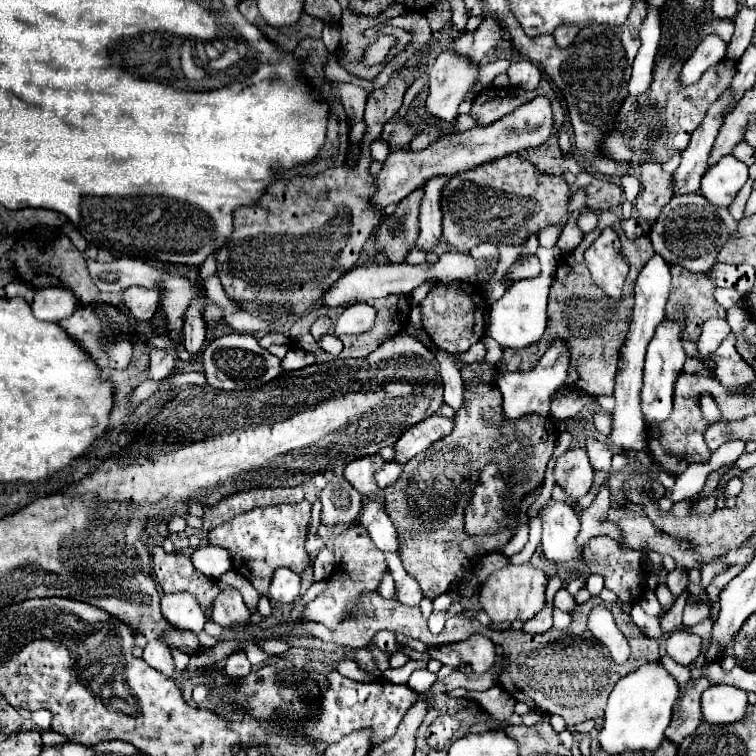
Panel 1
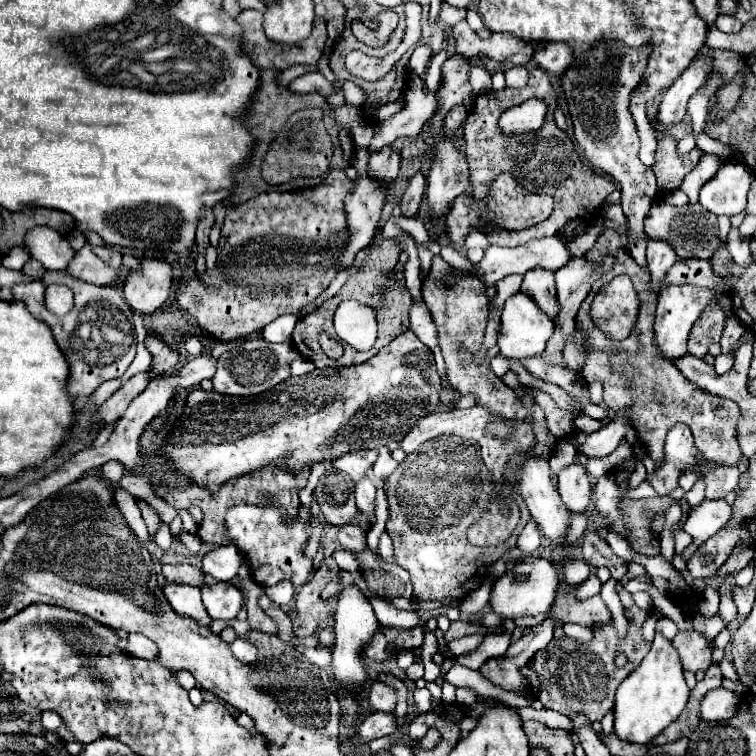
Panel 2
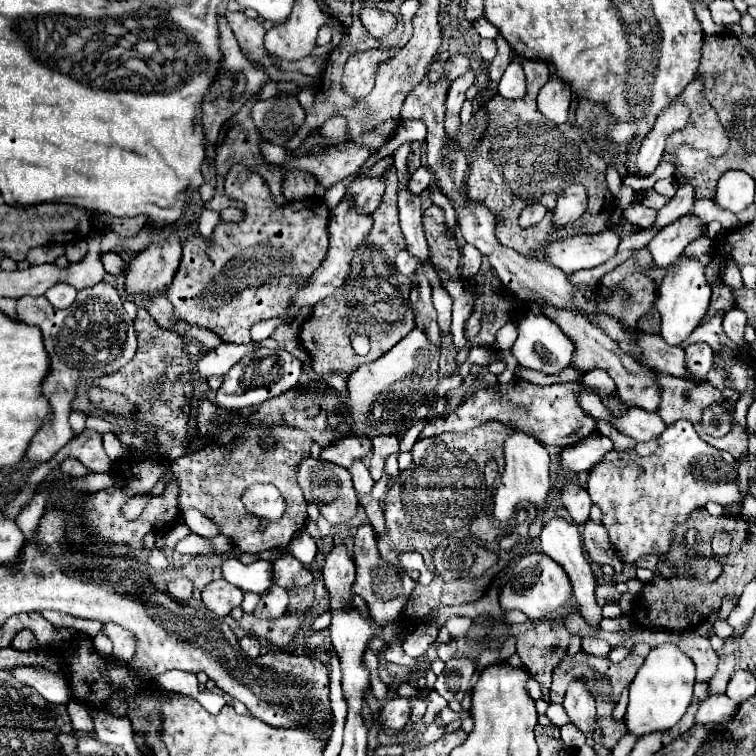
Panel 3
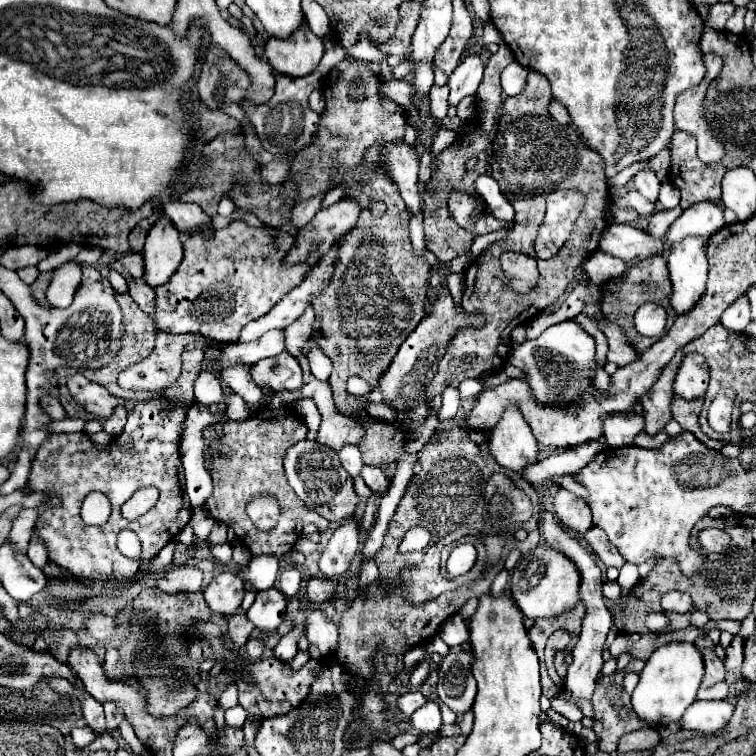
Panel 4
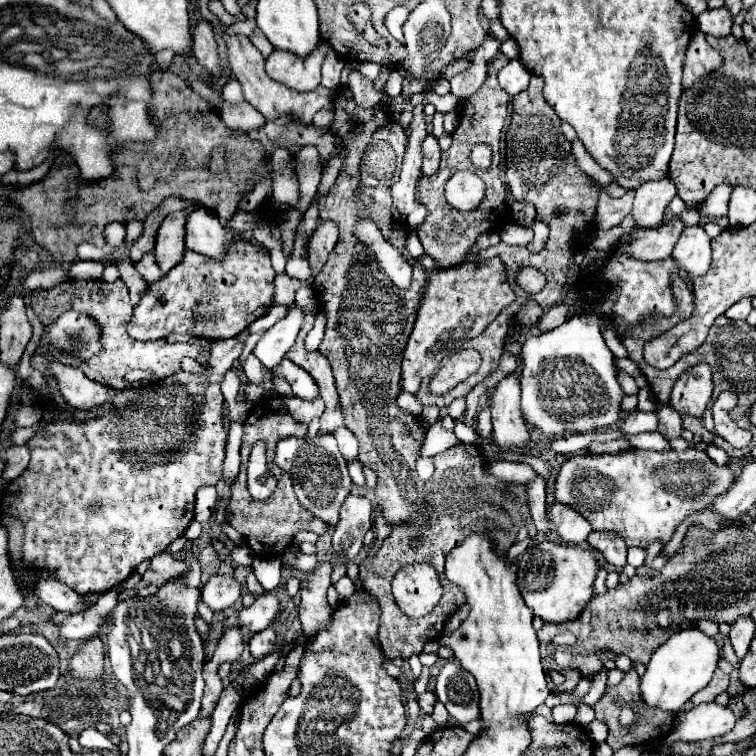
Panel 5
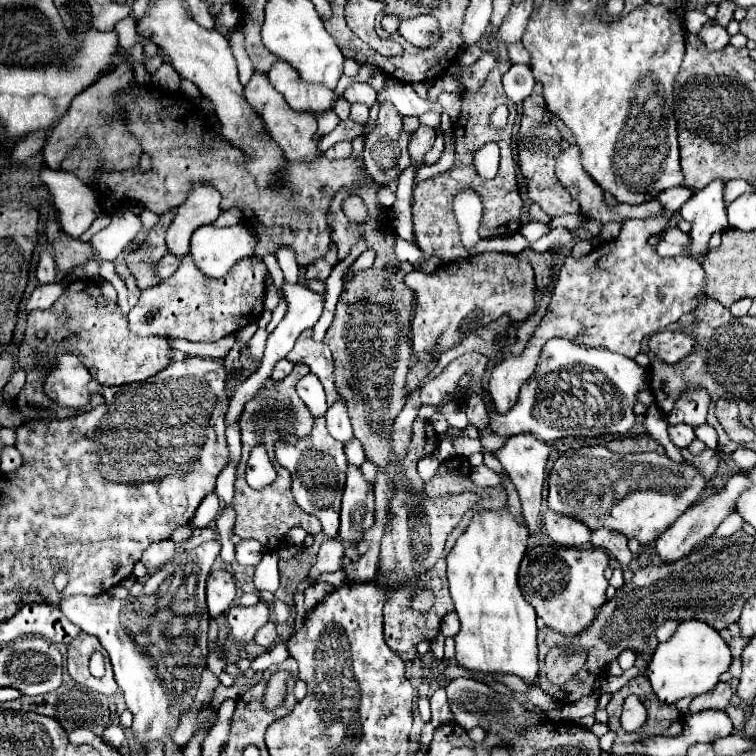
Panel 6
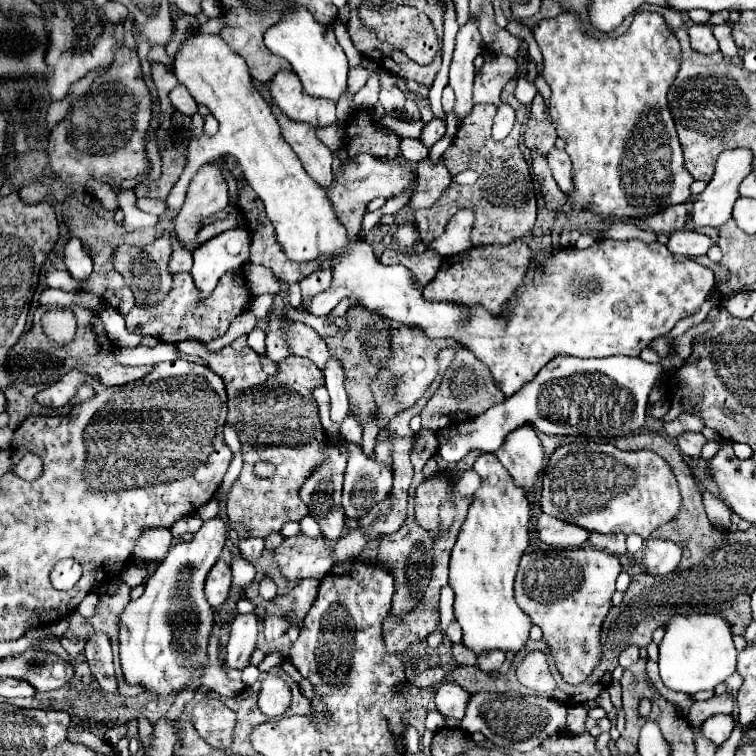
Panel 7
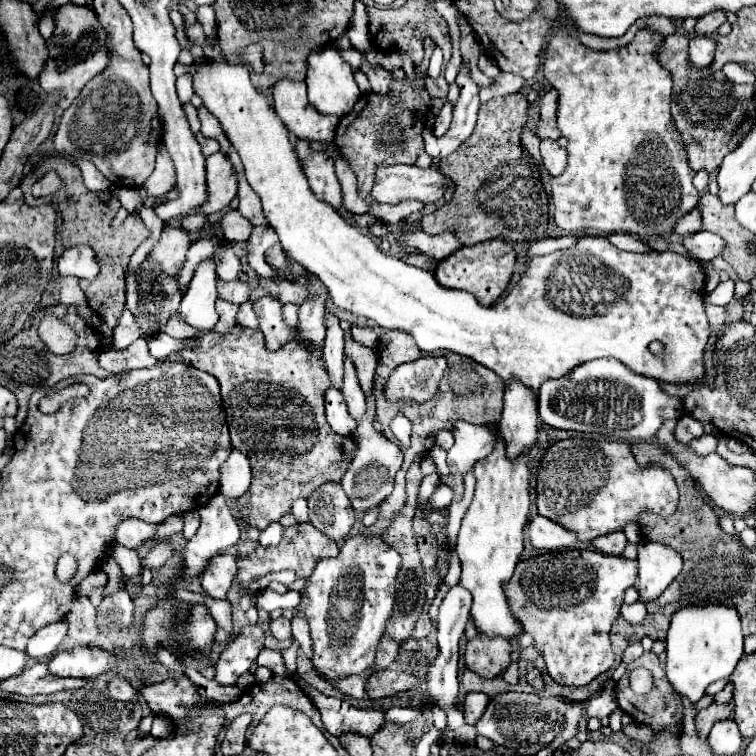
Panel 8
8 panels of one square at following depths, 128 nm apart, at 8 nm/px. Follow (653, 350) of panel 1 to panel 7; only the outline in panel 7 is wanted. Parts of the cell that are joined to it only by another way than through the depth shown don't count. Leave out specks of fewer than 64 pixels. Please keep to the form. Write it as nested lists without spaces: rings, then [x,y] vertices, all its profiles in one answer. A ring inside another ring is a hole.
[[[748,148],[724,150],[718,156],[716,172],[714,172],[712,180],[708,182],[706,190],[692,200],[690,220],[694,222],[694,226],[698,226],[698,228],[704,228],[704,226],[718,228],[724,222],[728,222],[730,216],[732,216],[732,206],[734,206],[734,202],[738,198],[738,184],[740,184],[740,180],[744,180],[744,176],[748,176],[750,170],[752,170],[752,152],[748,152]]]

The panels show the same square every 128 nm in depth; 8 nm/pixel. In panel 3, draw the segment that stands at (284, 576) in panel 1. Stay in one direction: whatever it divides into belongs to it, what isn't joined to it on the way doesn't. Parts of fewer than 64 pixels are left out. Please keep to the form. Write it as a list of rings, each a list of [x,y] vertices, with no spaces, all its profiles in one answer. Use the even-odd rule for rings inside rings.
[[[272,584],[268,588],[268,592],[262,594],[262,600],[258,604],[258,608],[254,610],[254,614],[258,618],[280,618],[288,608],[288,592],[286,588],[280,588],[276,584]]]

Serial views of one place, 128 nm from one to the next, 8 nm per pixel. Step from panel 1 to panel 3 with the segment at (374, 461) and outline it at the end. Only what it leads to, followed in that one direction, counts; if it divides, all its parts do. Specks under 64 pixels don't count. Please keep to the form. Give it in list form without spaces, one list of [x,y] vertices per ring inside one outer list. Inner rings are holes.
[[[348,436],[348,440],[340,440],[340,444],[332,444],[332,448],[322,448],[320,458],[332,464],[340,464],[342,468],[350,468],[352,462],[364,460],[372,450],[372,442],[364,440],[364,436]]]

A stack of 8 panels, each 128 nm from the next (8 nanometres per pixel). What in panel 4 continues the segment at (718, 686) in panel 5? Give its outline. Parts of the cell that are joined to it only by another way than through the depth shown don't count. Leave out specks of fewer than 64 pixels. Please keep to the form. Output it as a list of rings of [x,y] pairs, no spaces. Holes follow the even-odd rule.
[[[702,648],[700,650],[702,654],[702,660],[704,660],[704,678],[702,678],[702,686],[708,688],[720,680],[724,680],[724,666],[722,666],[722,660],[714,654],[714,650],[708,650],[708,648]]]

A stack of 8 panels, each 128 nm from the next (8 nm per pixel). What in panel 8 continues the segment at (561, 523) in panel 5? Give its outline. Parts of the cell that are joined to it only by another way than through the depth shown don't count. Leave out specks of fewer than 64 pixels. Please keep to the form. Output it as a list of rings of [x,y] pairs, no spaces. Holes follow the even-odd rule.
[[[536,516],[534,520],[530,520],[528,524],[528,538],[532,542],[534,548],[540,550],[558,550],[558,548],[570,548],[578,542],[576,534],[566,530],[564,526],[560,526],[558,522],[544,518],[544,516]]]

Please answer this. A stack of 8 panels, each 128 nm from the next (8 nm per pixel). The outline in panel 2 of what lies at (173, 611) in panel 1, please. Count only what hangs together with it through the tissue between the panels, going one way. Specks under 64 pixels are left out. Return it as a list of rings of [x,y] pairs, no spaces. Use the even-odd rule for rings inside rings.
[[[166,584],[162,588],[166,600],[170,602],[172,610],[180,616],[192,618],[198,626],[210,626],[212,620],[200,600],[200,588],[184,586],[184,584]]]

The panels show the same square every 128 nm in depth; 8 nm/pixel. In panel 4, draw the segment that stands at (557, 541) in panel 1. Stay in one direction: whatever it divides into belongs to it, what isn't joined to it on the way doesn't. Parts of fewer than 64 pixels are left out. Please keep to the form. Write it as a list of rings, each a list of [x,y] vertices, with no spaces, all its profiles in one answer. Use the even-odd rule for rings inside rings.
[[[516,404],[506,408],[502,420],[490,432],[490,452],[500,466],[516,474],[522,474],[528,464],[538,462],[538,442]]]

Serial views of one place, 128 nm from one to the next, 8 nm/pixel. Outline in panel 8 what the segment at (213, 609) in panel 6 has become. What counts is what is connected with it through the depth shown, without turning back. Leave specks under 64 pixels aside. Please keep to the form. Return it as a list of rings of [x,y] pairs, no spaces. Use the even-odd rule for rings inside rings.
[[[220,554],[202,572],[202,588],[212,598],[226,598],[228,588],[236,576],[236,558],[232,554]]]

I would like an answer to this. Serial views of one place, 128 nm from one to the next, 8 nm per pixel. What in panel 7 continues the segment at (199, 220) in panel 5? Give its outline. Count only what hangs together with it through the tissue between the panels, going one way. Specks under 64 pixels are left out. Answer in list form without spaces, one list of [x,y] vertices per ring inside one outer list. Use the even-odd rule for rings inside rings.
[[[246,228],[226,230],[192,250],[192,278],[202,296],[210,296],[220,276],[250,262],[250,232]]]

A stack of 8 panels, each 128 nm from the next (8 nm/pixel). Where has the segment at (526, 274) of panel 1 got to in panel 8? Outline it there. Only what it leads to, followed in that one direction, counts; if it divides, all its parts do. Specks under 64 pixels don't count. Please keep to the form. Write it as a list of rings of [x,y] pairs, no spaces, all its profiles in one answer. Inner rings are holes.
[[[704,434],[704,436],[696,438],[696,440],[690,440],[690,442],[688,442],[688,448],[690,448],[694,454],[698,454],[698,456],[706,456],[706,454],[710,454],[710,452],[716,450],[716,442],[718,442],[716,436]]]

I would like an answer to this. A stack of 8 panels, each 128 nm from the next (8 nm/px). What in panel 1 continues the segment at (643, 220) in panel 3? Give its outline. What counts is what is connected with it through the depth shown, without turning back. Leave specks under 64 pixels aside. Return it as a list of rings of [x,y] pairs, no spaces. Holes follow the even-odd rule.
[[[672,196],[660,214],[660,220],[652,226],[650,240],[656,254],[662,256],[668,264],[678,264],[690,272],[706,272],[716,264],[718,252],[728,240],[728,228],[718,216],[716,208],[704,196]]]

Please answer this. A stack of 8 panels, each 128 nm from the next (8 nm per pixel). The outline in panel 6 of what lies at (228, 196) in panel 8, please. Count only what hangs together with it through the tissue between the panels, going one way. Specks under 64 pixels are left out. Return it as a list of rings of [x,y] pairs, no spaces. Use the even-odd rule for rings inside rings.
[[[200,184],[188,196],[188,200],[176,210],[172,224],[166,230],[168,252],[182,258],[190,254],[190,238],[200,224],[212,224],[220,216],[220,194],[216,188]]]

